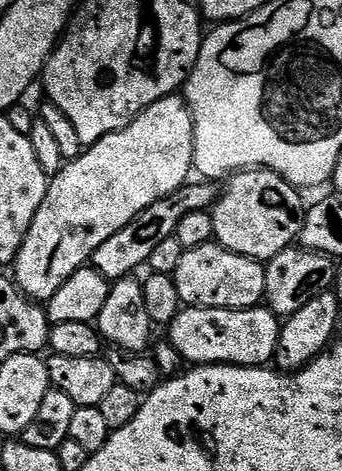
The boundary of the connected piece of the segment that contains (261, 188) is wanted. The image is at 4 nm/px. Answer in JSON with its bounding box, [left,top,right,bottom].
[210,168,306,262]

